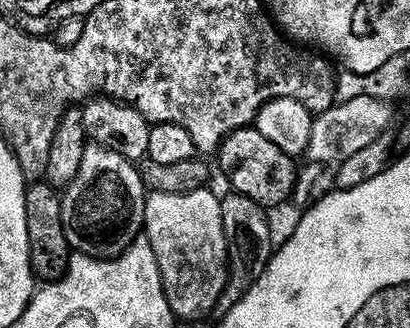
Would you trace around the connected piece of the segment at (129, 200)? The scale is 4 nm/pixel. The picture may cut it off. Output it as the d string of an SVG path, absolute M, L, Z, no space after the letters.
M90 143L75 182L61 196L63 230L74 253L96 260L116 260L142 235L147 189L140 167L111 150Z

